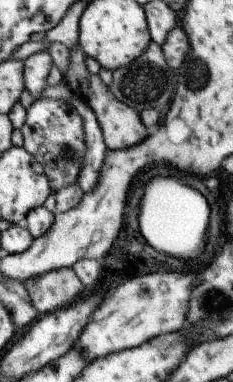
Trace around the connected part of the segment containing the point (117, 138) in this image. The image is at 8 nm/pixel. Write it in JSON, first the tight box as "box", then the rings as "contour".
{"box":[86,75,148,149],"contour":[[[91,75],[89,78],[86,102],[97,118],[107,149],[127,149],[147,137],[148,132],[140,120],[139,113],[122,104],[98,75]]]}

